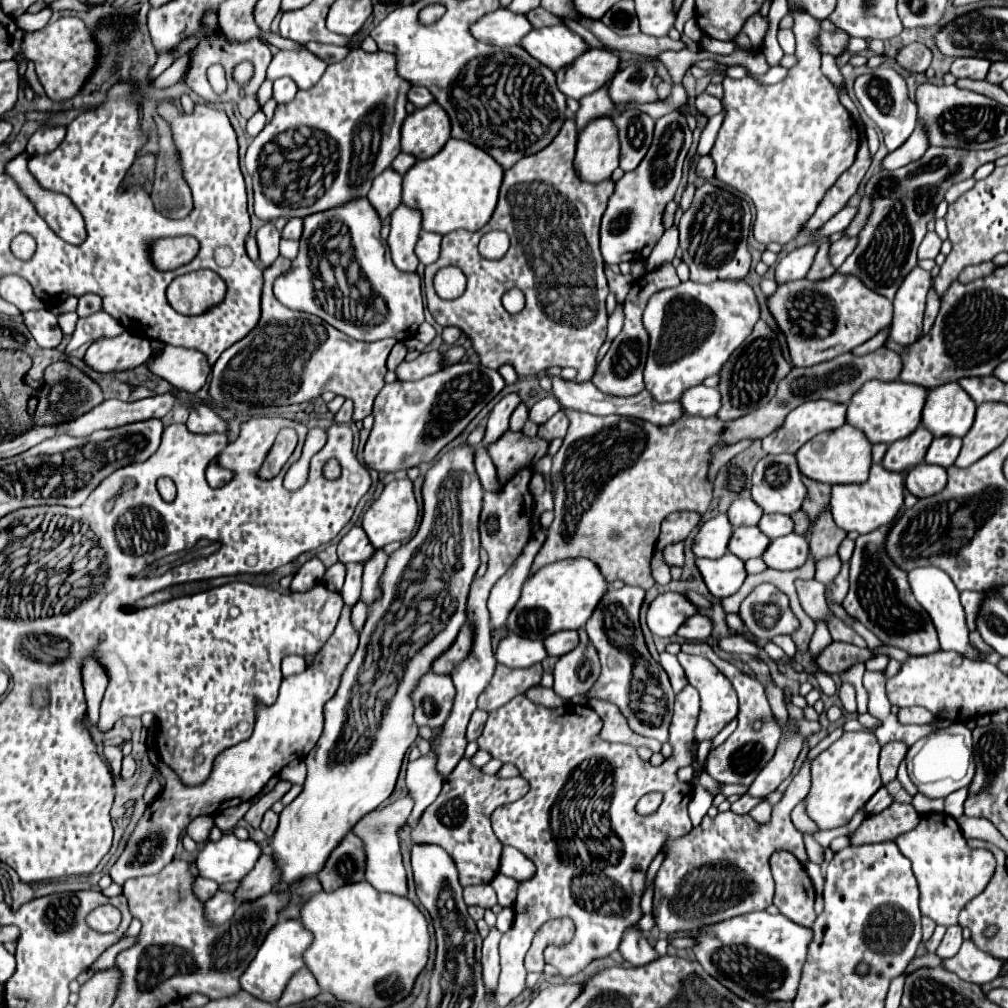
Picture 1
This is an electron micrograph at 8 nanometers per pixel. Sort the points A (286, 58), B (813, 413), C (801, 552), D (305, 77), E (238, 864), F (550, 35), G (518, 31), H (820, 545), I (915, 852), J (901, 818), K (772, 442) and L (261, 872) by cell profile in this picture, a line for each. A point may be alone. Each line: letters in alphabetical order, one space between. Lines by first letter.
A D
B K
C
E
F
G
H
I
J
L

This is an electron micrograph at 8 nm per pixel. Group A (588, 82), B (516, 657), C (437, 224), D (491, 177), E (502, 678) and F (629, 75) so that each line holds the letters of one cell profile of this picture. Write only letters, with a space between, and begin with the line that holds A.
A
B
C D
E
F

